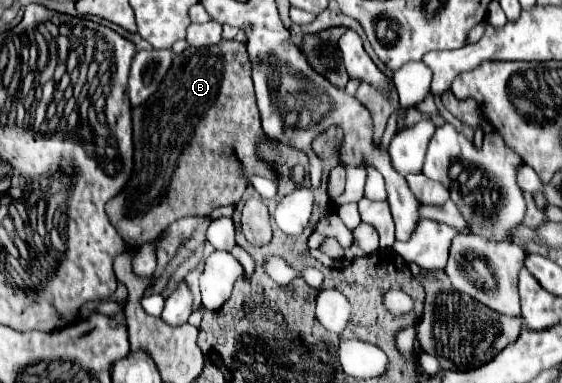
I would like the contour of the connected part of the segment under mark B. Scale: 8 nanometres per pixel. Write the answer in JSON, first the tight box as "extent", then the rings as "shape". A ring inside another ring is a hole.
{"extent":[105,39,279,245],"shape":[[[221,39],[219,45],[185,49],[175,57],[173,67],[165,75],[155,95],[133,109],[135,167],[127,187],[105,205],[111,225],[127,243],[141,245],[161,235],[171,221],[187,215],[207,217],[215,207],[237,205],[249,185],[249,177],[259,175],[279,183],[277,167],[259,157],[259,141],[277,143],[275,139],[263,135],[251,85],[251,59],[247,53],[247,43],[237,39]]]}

